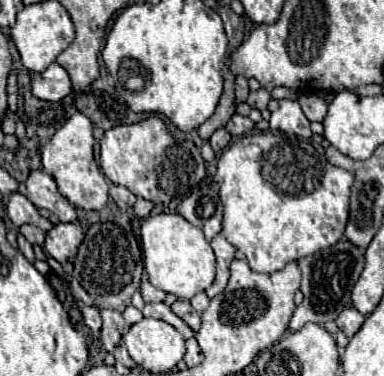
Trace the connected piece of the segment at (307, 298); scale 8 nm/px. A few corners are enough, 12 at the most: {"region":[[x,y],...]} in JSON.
{"region":[[348,240],[300,258],[304,300],[288,324],[324,324],[352,306],[364,254]]}

